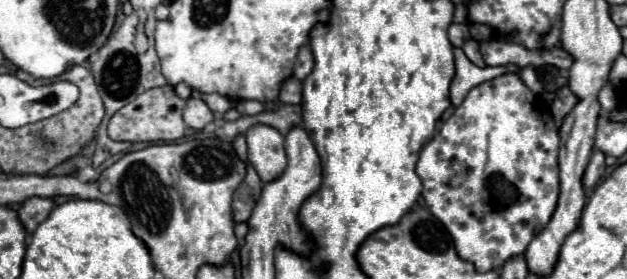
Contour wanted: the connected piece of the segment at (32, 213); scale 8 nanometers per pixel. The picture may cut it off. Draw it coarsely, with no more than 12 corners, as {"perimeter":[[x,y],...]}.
{"perimeter":[[31,197],[19,207],[27,235],[45,221],[53,199]]}

